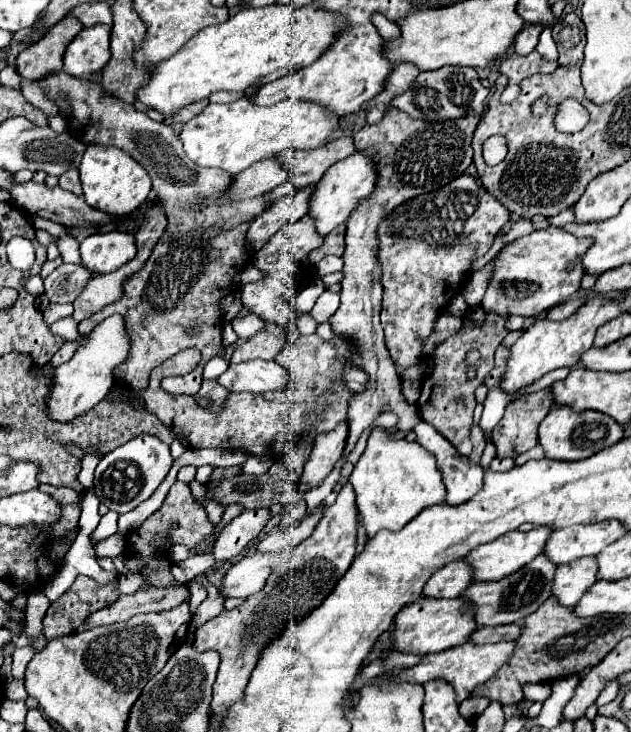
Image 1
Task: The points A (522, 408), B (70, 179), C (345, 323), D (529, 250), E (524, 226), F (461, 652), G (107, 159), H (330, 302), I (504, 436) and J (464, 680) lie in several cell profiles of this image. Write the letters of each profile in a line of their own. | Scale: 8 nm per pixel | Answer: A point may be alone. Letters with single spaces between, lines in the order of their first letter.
A I
B
C
D
E
F J
G
H

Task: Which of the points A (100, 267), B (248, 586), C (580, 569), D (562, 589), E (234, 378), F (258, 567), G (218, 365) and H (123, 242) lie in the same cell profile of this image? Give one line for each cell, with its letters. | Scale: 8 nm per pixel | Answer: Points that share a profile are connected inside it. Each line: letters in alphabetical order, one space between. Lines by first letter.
A H
B F
C D
E
G

